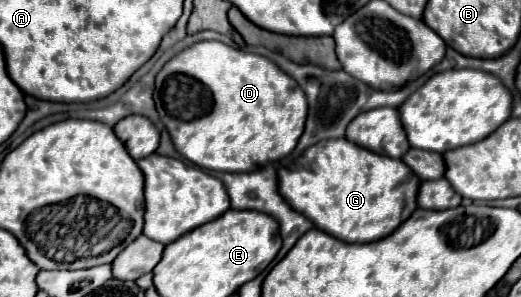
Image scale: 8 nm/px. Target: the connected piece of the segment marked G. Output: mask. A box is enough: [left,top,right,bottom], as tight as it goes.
[278,138,420,242]

